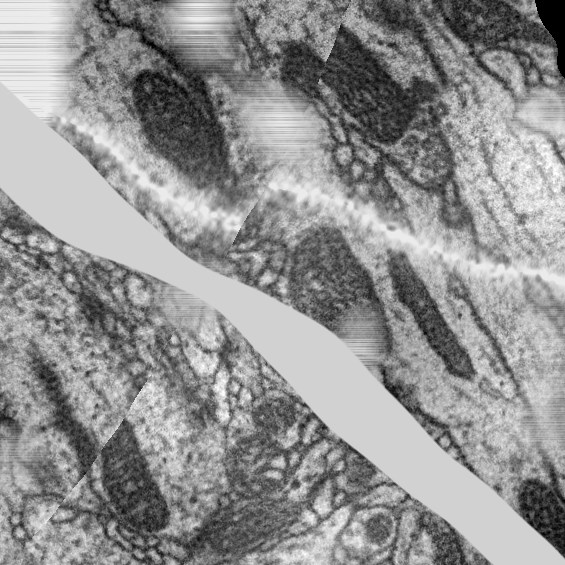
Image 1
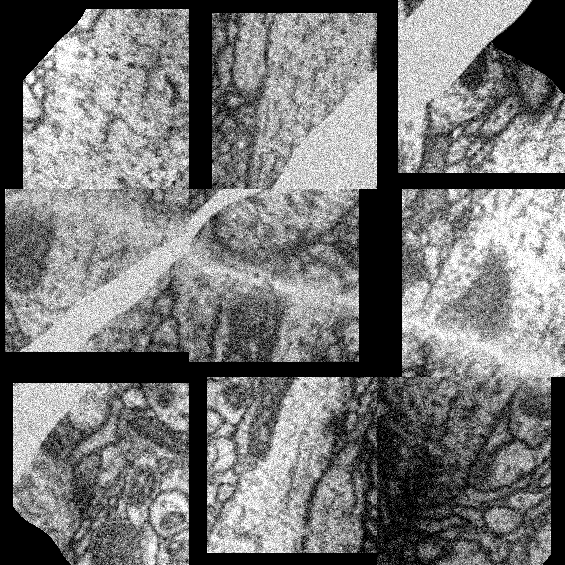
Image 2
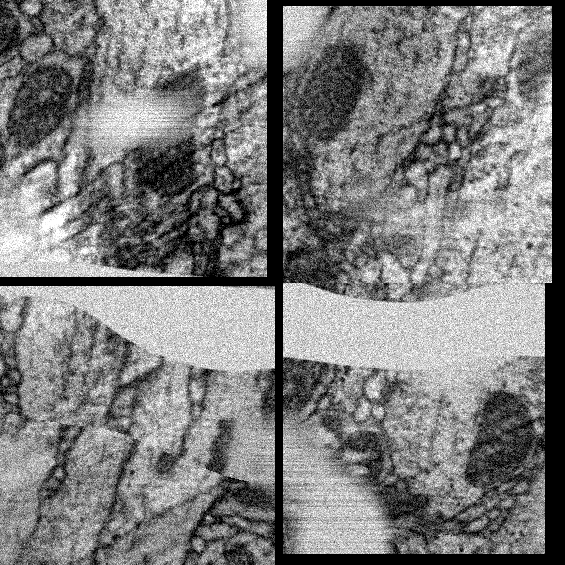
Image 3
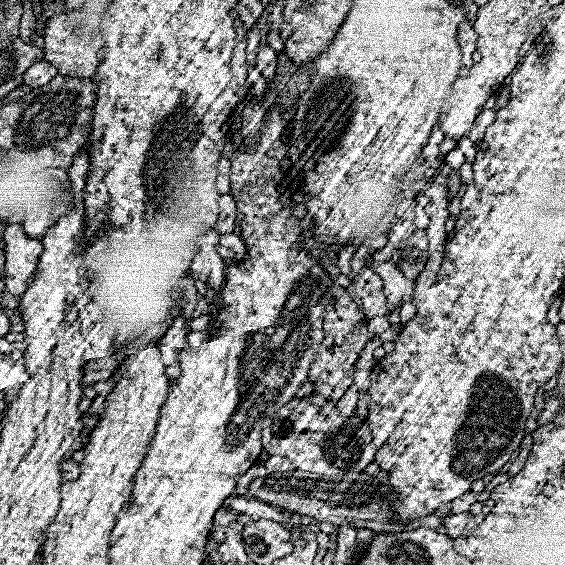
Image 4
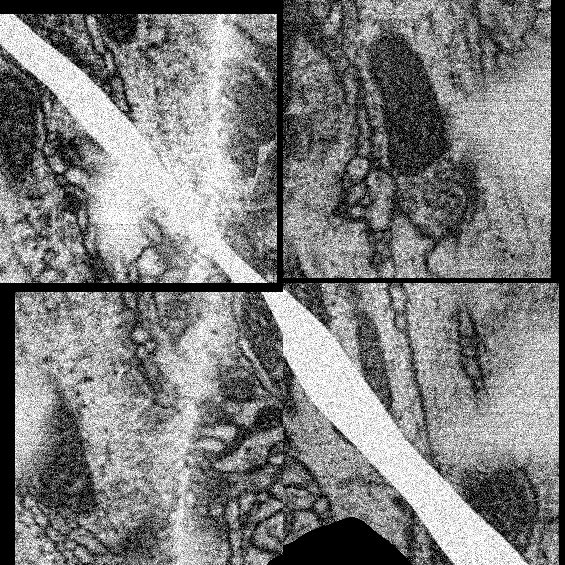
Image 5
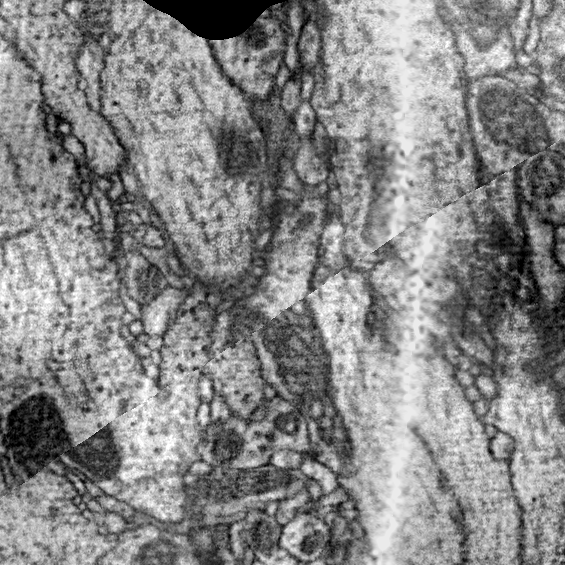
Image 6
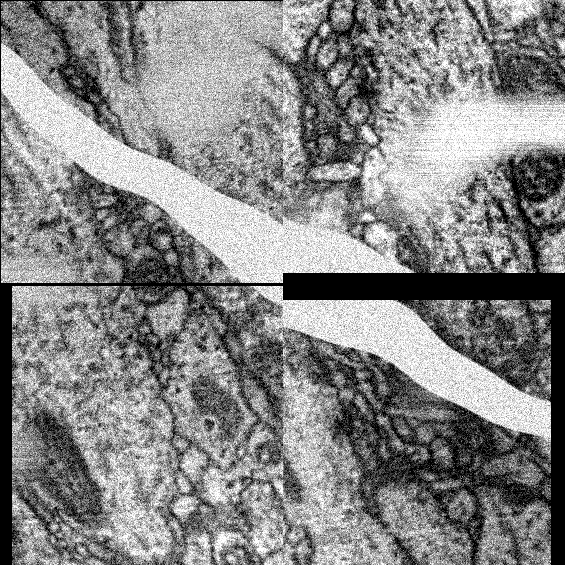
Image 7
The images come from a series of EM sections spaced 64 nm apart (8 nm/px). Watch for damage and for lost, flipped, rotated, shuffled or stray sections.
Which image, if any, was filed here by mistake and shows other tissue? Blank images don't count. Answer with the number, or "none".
none

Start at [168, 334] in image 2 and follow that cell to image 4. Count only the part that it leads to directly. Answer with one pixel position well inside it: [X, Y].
[346, 407]

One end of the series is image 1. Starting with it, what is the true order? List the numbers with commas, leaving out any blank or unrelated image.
1, 5, 3, 4, 6, 2, 7

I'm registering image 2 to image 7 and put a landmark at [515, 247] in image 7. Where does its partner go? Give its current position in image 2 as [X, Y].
[471, 439]

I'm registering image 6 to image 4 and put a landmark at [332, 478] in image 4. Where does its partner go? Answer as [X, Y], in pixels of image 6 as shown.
[235, 474]

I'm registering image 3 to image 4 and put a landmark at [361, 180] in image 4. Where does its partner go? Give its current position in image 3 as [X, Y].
[359, 164]

